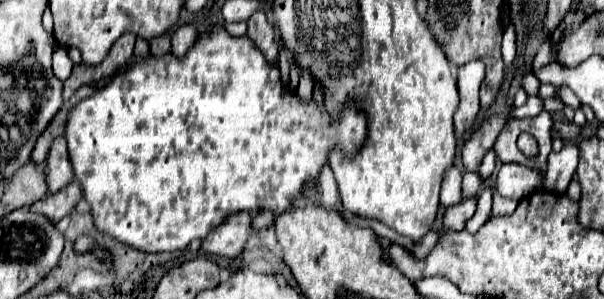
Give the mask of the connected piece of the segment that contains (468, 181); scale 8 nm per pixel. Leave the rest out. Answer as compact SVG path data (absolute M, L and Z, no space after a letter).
M465 173L465 175L463 175L463 193L461 193L461 201L471 199L473 193L475 193L475 197L479 197L479 195L481 195L481 189L483 189L483 183L481 183L479 175L477 175L477 173Z

